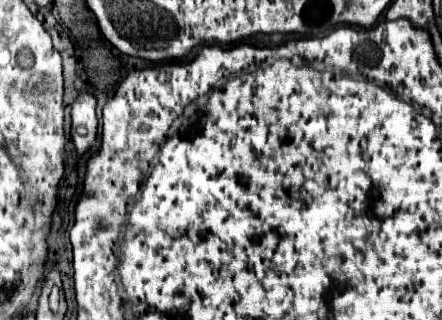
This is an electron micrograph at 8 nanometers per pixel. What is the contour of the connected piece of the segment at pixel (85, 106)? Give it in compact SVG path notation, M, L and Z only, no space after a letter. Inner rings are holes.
M82 93L72 105L72 141L76 145L76 153L84 157L94 143L98 133L96 119L96 99L90 93Z

